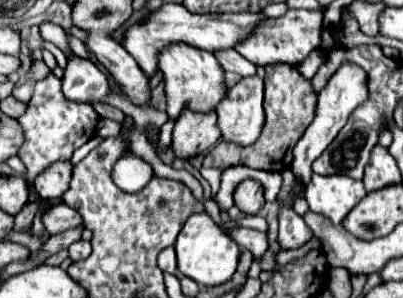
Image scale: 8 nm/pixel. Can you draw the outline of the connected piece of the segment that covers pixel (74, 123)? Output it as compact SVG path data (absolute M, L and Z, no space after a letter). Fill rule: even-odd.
M49 73L45 79L35 81L33 95L27 103L27 111L17 121L25 135L25 141L19 149L19 159L23 161L27 169L25 177L29 183L29 191L35 195L33 181L37 173L41 173L47 165L55 161L71 159L73 151L93 137L93 135L87 135L87 131L95 129L99 119L93 119L93 107L89 103L63 101L63 95L59 95L59 79L53 73Z

